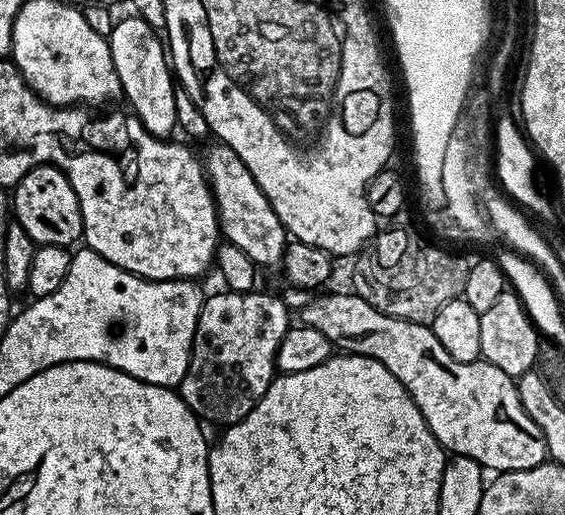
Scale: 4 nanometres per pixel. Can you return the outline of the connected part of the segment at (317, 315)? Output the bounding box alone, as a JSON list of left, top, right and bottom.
[300,290,549,474]

